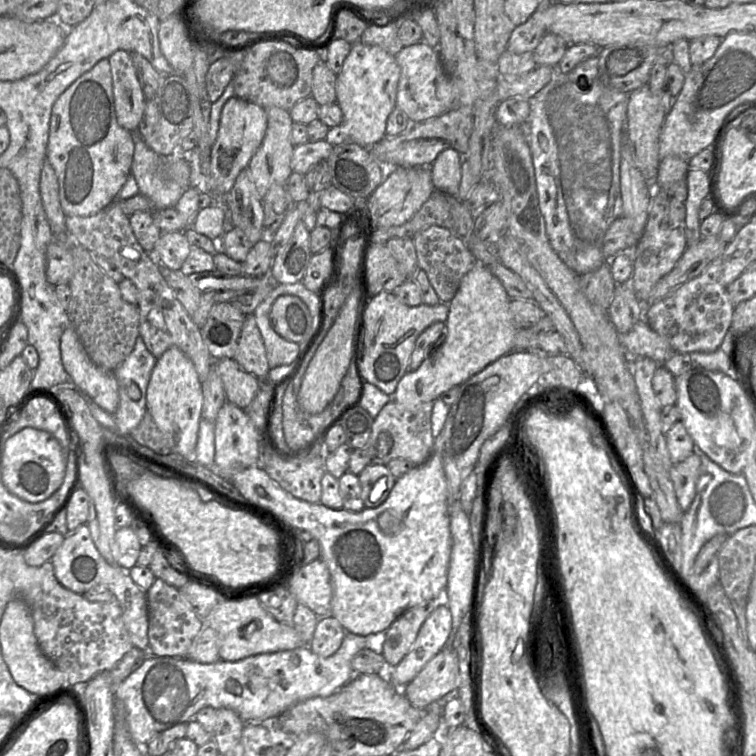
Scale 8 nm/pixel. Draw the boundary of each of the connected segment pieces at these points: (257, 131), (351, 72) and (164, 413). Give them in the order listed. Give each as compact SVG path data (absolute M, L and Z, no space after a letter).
M233 96L223 106L220 126L216 141L212 145L210 154L210 168L212 177L217 181L218 189L228 194L239 173L247 168L251 158L260 147L267 129L267 114L265 109L255 103Z
M361 42L351 44L351 50L344 60L336 79L336 103L343 113L342 122L331 127L326 140L331 145L352 142L371 147L386 136L386 123L396 107L396 96L400 78L400 67L395 56L379 46Z
M178 347L168 348L157 359L152 370L147 388L147 410L160 430L173 437L175 452L187 460L196 460L196 444L202 419L202 407L202 386L193 362Z

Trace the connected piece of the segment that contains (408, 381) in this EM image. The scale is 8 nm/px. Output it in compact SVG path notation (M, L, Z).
M477 263L461 279L455 296L448 304L449 313L443 340L418 369L408 371L401 378L392 399L405 408L435 401L452 387L460 386L489 364L513 351L567 354L564 339L556 330L537 336L528 328L515 327L510 310L511 300L501 281L490 269Z

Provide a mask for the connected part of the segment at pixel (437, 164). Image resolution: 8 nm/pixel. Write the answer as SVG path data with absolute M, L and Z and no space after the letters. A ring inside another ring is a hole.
M453 148L439 153L430 165L432 182L435 190L457 195L461 180L461 163L463 155Z

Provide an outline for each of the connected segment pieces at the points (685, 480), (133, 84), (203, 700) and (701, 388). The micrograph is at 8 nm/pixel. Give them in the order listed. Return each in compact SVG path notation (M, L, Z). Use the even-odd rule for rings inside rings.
M692 453L685 460L673 464L669 471L677 501L683 512L686 512L696 494L696 482L700 475L700 453Z
M115 51L109 58L112 73L114 107L120 126L134 132L143 117L146 98L141 88L131 54Z
M346 632L340 648L333 655L329 657L318 656L317 654L312 652L312 650L308 646L301 646L293 650L283 650L272 653L256 654L235 662L225 661L220 659L215 663L209 663L209 664L199 663L190 660L188 658L173 658L173 657L155 656L151 654L148 655L143 661L143 663L136 670L134 670L122 683L114 687L114 697L116 700L120 701L125 708L125 720L127 723L127 728L129 730L129 733L133 741L138 746L145 746L156 735L160 734L160 732L169 729L175 726L176 724L188 723L189 721L195 718L195 715L202 708L207 706L213 707L217 710L221 708L231 709L235 711L243 719L244 722L268 724L269 722L277 721L277 717L281 715L283 712L285 712L287 709L289 709L295 703L312 697L330 696L335 691L337 691L342 686L344 686L346 683L348 683L355 675L351 667L352 658L357 652L359 652L360 650L366 647L369 647L370 645L371 643L369 638L351 632ZM295 657L298 657L300 660L298 665L295 665L293 663L293 659Z
M731 365L733 377L692 367L675 377L680 420L700 452L732 474L742 473L755 449L755 417L745 390Z

